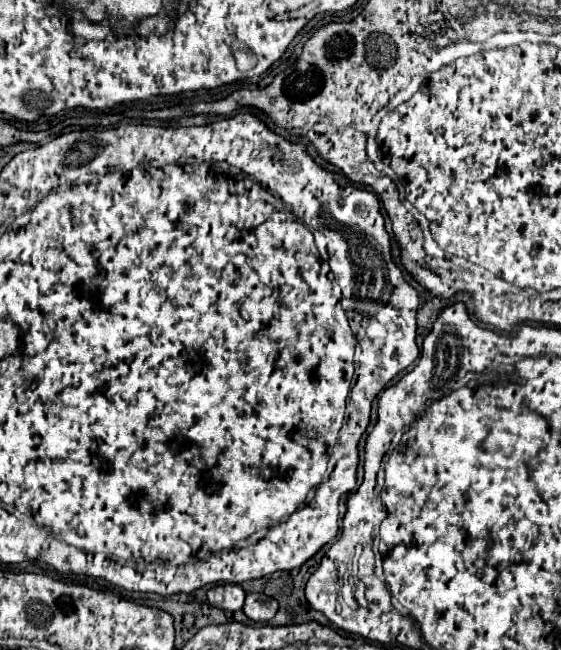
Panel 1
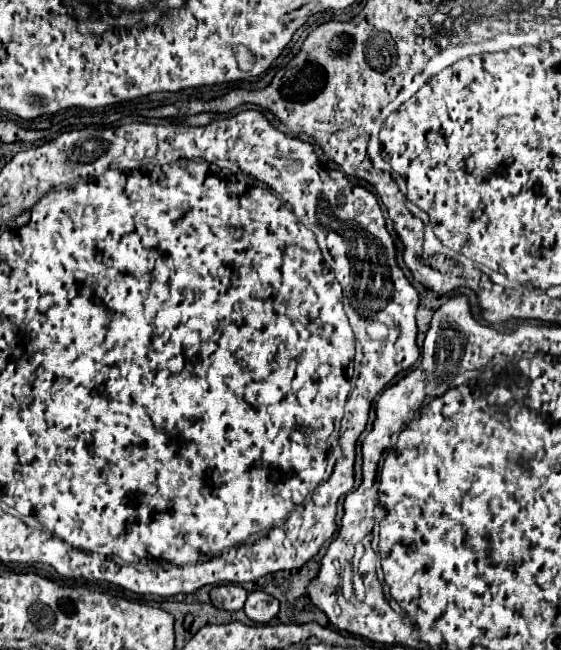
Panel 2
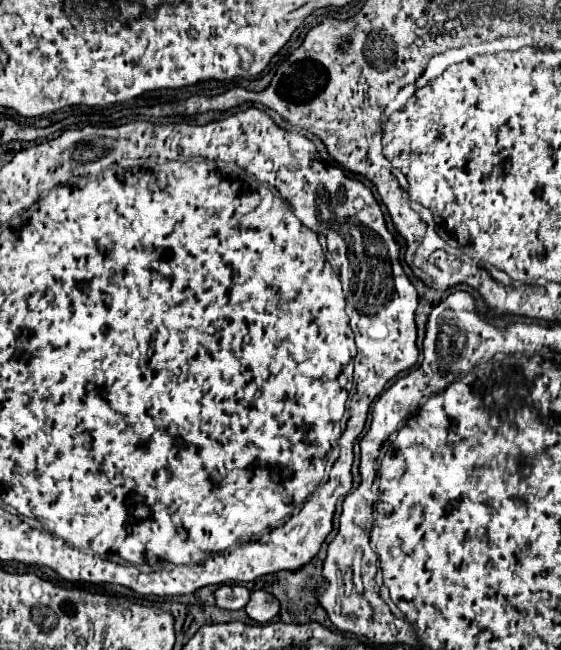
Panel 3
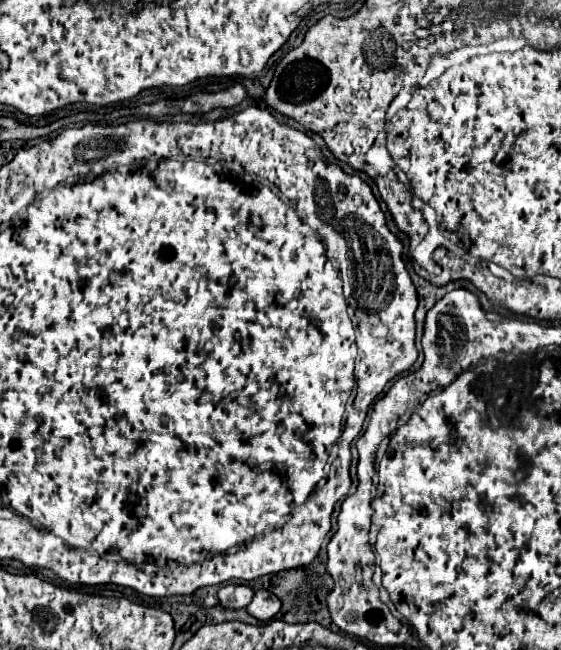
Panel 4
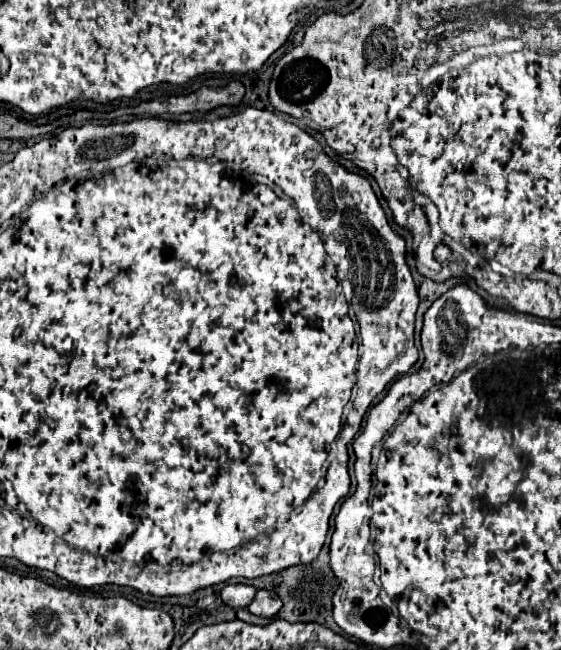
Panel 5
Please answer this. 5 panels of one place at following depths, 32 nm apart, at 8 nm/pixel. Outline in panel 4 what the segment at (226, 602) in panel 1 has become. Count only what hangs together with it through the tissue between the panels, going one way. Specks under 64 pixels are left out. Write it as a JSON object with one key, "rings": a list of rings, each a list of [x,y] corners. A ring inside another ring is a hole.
{"rings":[[[226,584],[226,586],[222,586],[218,590],[220,606],[234,608],[234,610],[246,608],[246,604],[252,600],[252,596],[254,596],[254,590],[244,586],[244,584],[236,584],[236,586],[234,584]]]}

